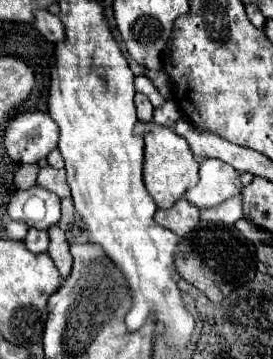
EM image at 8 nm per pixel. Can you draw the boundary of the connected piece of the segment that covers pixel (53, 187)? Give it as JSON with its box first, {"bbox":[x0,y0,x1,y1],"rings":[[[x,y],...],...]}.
{"bbox":[37,166,69,198],"rings":[[[45,166],[39,170],[39,178],[37,178],[37,186],[55,192],[59,198],[69,198],[69,186],[67,186],[67,174],[65,170],[55,170],[51,166]]]}

